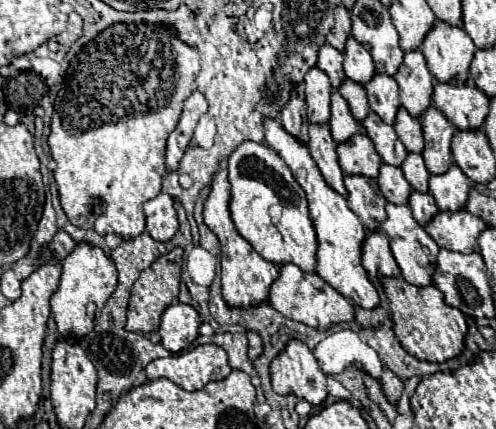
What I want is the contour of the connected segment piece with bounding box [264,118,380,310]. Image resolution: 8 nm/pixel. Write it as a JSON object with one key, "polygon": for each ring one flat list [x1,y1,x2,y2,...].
{"polygon":[[266,118,266,120,264,120,264,128,266,128,266,144,268,144,270,148,274,148,274,150,278,152,278,156,288,164,288,168,292,170,296,182,298,182,298,184,304,188,304,192,306,192,308,208,310,208,310,218,312,218,314,228,316,228,316,234,318,234,318,266,316,266,316,274,318,274,320,278,324,278,324,280,326,280,334,290,338,290,344,298,348,298,354,306,360,306,360,308,366,308,366,310,376,308,376,306,380,304,378,292,376,292,376,288,372,286,372,282,368,280,368,274,366,274,366,270,362,268,362,262,360,262,360,258,362,258,362,242,364,242,364,238,366,238,366,228,362,226,360,218,348,208,346,198,340,196,336,190,332,190,332,188,324,182,324,178,322,178,322,174,320,174,316,162,312,160,308,148,306,148,302,142,298,142,294,136,290,136,290,134,282,128,282,124,276,122,276,120]]}

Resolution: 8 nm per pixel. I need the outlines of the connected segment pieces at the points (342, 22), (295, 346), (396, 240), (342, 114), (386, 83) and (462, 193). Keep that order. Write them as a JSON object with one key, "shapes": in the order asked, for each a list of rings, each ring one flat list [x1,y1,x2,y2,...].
{"shapes":[[[338,6,338,10,334,10,334,14,336,14,336,24,334,24,334,28,330,30,330,34,326,36,326,42,330,44,330,46,334,46,336,50,340,50,340,52,344,52,344,46,346,46,346,40,348,40,348,36,350,36,350,14,348,14,348,10,346,8,342,8,342,6]],[[292,340,270,364,272,388,276,394,294,394,312,406,326,400,326,376,322,374,312,350,300,342]],[[388,204,386,206,388,218,382,224,382,230,386,232,386,236,390,238,390,248,392,254,402,270,402,276,408,284,414,286,428,286,432,284,432,274,434,274,434,266,436,266,436,256,438,256,438,244,426,234,426,230,422,226,418,226,418,222,412,218,412,212,408,206,396,206,396,204]],[[338,90,332,92,332,116,330,116,328,126,330,126,332,138,338,144,342,144,348,138,352,138,354,134,358,134,358,122,354,120,354,116,348,108,348,102,340,96]],[[376,74,366,86,370,108,382,118,386,124,394,124,396,112,400,108,400,98,398,98,398,84,394,82,392,76,388,74]],[[452,164,446,174,430,178,430,194,434,196,436,206,446,212,464,210,470,186,472,186,470,178,456,164]]]}

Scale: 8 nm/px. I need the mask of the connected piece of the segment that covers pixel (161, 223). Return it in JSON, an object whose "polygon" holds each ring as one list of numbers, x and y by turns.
{"polygon":[[160,192,156,198,144,204,144,214,146,214,146,232,154,240,168,242,178,232,178,218,172,196]]}

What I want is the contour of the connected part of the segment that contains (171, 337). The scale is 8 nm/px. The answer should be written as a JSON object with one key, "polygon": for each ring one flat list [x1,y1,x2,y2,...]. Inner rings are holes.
{"polygon":[[180,302,172,304,162,314,162,324,158,330,162,336,160,344,172,354,182,352,198,338,200,324,202,320,192,306]]}

